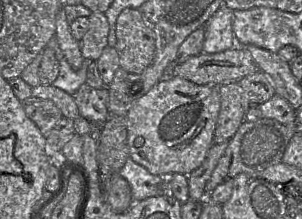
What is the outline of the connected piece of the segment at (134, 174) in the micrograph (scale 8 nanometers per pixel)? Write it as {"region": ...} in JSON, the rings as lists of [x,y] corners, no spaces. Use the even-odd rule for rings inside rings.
{"region":[[[131,158],[126,160],[118,173],[129,183],[134,202],[167,192],[167,185],[161,176],[151,174]]]}

